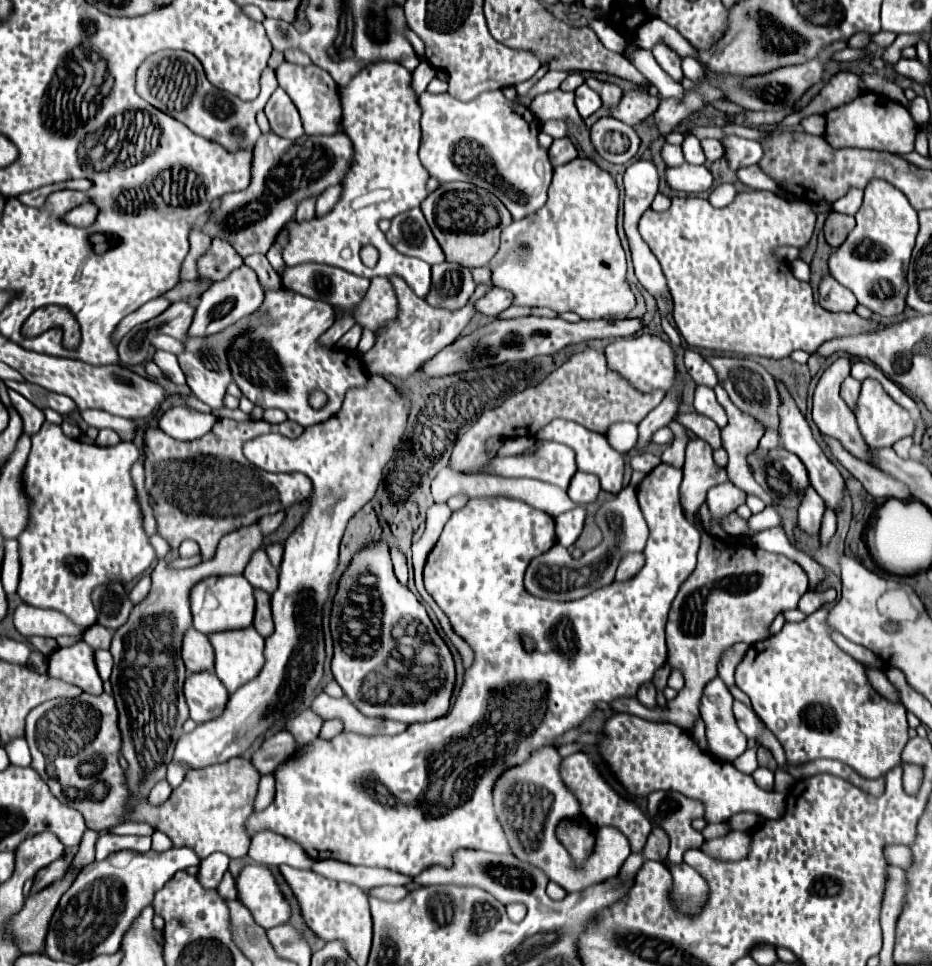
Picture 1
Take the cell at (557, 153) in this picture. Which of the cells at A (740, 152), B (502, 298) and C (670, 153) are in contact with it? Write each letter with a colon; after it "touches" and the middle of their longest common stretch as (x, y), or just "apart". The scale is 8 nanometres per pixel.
A: apart
B: apart
C: apart

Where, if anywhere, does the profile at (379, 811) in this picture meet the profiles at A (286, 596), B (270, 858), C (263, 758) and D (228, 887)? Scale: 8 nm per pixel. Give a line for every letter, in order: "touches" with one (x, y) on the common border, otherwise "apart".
A: touches (298, 713)
B: touches (290, 838)
C: touches (295, 737)
D: apart

